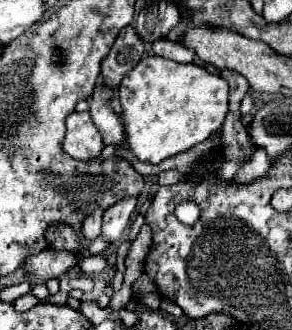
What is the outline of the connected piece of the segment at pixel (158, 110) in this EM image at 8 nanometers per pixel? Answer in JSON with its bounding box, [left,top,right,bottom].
[119,56,229,164]

